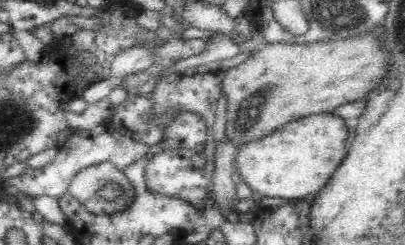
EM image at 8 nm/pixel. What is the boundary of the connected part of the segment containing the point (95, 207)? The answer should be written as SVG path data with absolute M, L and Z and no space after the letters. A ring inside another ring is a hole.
M110 161L89 165L77 171L68 184L67 192L77 199L86 211L96 215L118 213L134 201L131 183ZM108 183L117 183L121 187L117 197L110 203L100 195L100 191Z

